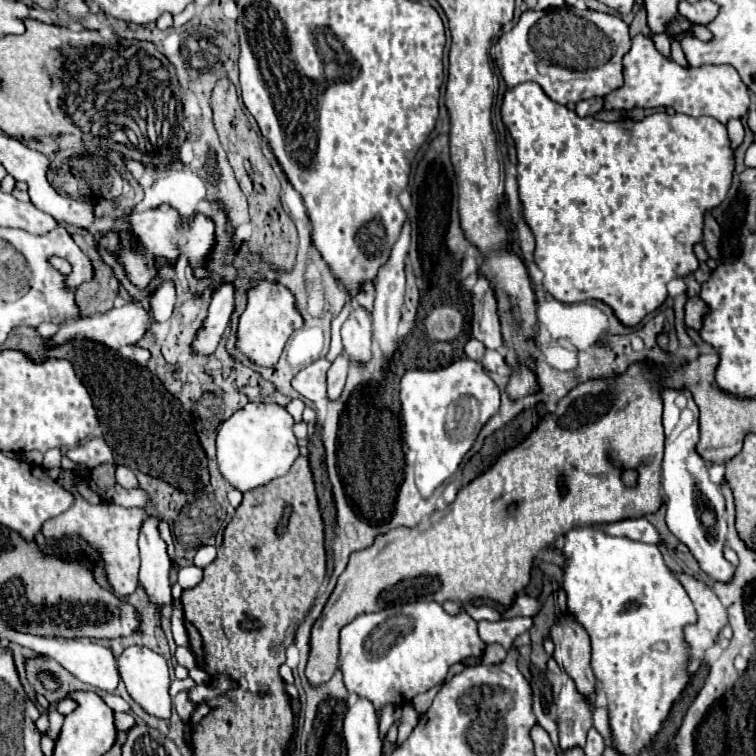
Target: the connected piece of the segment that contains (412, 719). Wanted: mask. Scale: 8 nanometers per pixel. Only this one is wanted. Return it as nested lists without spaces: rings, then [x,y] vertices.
[[[411,702],[402,706],[401,712],[401,725],[398,725],[398,736],[395,743],[395,748],[401,746],[401,744],[409,737],[410,733],[417,725],[419,716]]]

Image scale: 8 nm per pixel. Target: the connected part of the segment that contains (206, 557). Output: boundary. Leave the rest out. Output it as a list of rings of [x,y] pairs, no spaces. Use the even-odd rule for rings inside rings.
[[[212,545],[199,547],[194,556],[193,564],[200,568],[208,566],[217,556],[218,548]]]

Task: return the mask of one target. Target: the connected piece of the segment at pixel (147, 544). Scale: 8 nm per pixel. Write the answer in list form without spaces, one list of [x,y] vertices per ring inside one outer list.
[[[148,515],[140,527],[140,585],[150,595],[150,601],[158,603],[172,603],[170,595],[170,557],[168,547],[160,535],[160,519],[156,515]]]

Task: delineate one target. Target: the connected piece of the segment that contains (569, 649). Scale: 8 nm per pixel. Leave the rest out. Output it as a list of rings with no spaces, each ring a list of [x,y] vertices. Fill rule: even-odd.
[[[570,615],[558,617],[552,627],[552,641],[556,645],[554,659],[576,683],[576,689],[586,697],[590,709],[596,707],[596,677],[590,667],[590,637],[572,621]]]

